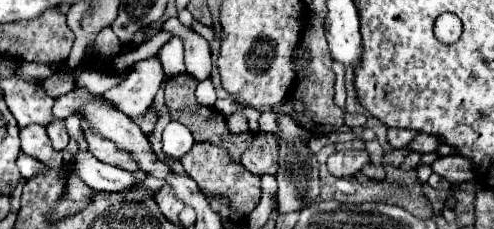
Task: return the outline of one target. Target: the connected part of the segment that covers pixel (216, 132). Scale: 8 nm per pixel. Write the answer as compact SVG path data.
M180 74L180 76L174 76L174 78L168 78L166 80L166 106L170 110L170 116L172 120L184 124L186 128L190 128L192 136L194 136L194 142L212 142L216 146L224 146L230 154L232 160L238 160L240 152L244 152L250 144L252 144L252 132L244 132L244 134L230 134L228 128L226 128L226 120L224 116L216 110L216 108L208 108L208 106L200 106L196 102L196 96L194 96L194 90L196 90L196 84L198 80L192 78L190 74Z

